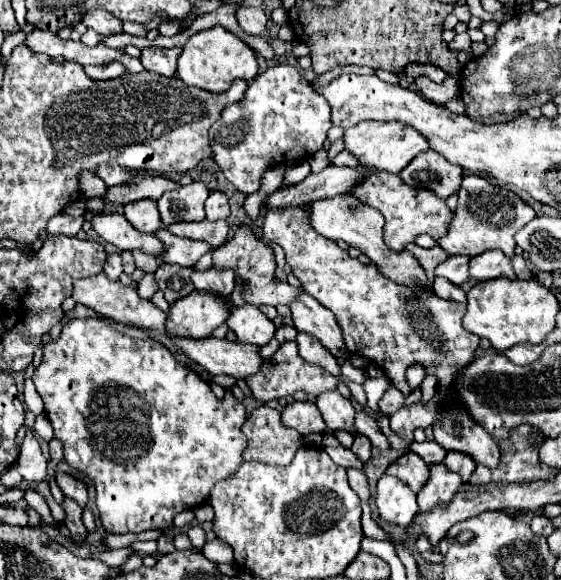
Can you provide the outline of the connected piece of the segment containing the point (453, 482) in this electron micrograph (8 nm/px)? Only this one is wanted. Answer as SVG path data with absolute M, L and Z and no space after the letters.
M444 464L430 466L430 478L424 488L418 492L418 506L420 510L430 510L438 504L448 504L452 496L460 490L462 478L450 472Z

